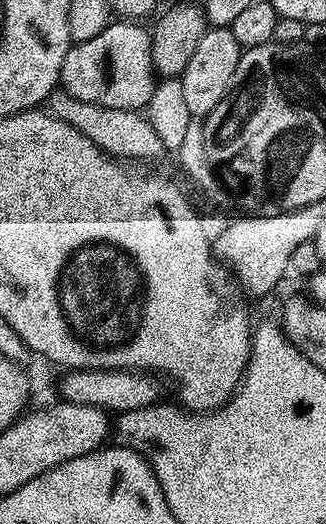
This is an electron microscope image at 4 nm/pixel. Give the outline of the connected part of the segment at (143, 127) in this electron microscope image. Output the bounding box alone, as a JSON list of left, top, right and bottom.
[45,88,165,162]

